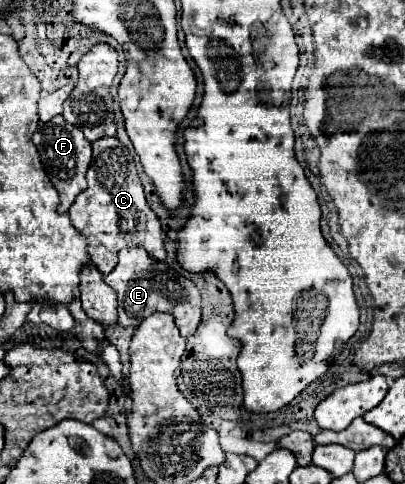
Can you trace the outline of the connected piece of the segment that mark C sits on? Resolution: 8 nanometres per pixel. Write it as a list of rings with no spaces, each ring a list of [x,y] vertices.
[[[94,142],[92,144],[92,150],[94,150],[94,158],[92,158],[92,164],[90,164],[90,170],[86,174],[86,180],[88,180],[88,188],[78,194],[76,202],[70,206],[70,220],[72,224],[76,226],[76,230],[86,236],[88,240],[88,254],[92,256],[92,262],[94,266],[102,272],[102,274],[110,274],[114,270],[114,266],[118,264],[118,252],[124,250],[124,248],[144,248],[148,252],[150,258],[158,260],[158,262],[164,262],[166,258],[166,250],[164,250],[164,244],[162,244],[162,230],[160,230],[160,220],[158,216],[150,210],[148,202],[146,202],[146,196],[144,196],[144,186],[138,178],[138,172],[136,172],[136,166],[134,166],[134,158],[132,154],[126,150],[126,148],[106,148],[102,150],[100,142]]]

